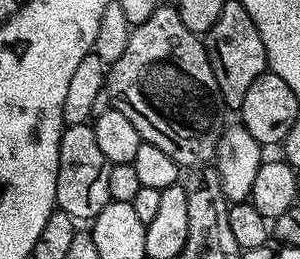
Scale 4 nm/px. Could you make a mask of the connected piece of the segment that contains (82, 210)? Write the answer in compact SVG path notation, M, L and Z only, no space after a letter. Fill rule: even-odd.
M65 126L64 134L60 138L58 152L58 180L56 181L56 205L65 210L70 217L77 220L91 220L106 208L110 200L110 164L106 156L102 156L102 148L98 148L98 136L94 136L92 126Z

